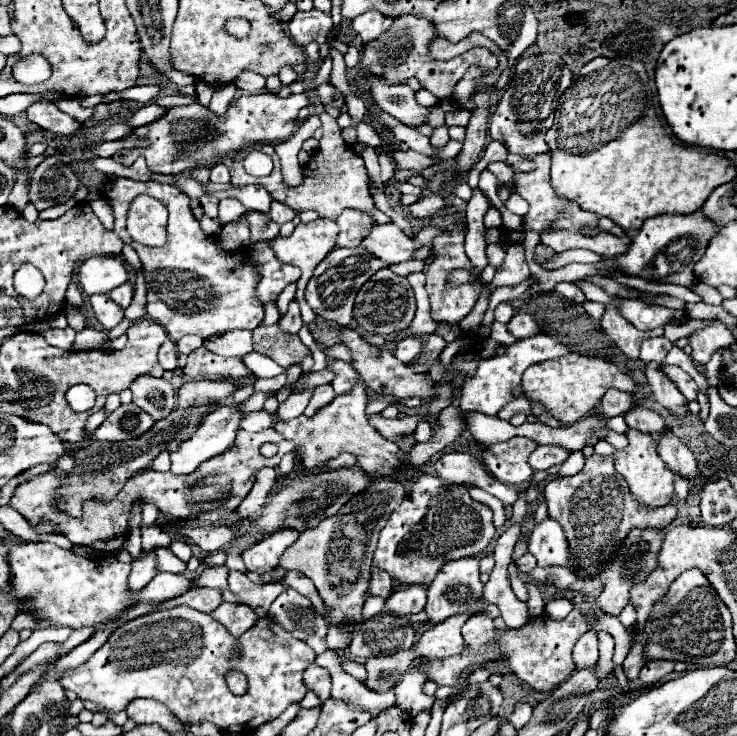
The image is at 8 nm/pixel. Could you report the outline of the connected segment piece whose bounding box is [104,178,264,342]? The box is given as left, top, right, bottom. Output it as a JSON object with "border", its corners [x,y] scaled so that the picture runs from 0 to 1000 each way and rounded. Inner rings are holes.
{"border":[[[160,242],[141,255],[141,269],[155,288],[157,318],[166,318],[163,326],[168,332],[174,329],[193,353],[193,370],[201,394],[198,424],[209,438],[225,446],[228,457],[236,465],[242,465],[252,454],[282,459],[320,446],[345,448],[355,438],[358,416],[345,402],[350,375],[342,356],[326,342],[315,342],[315,348],[309,348],[312,342],[304,342],[290,323],[282,323],[271,313],[271,304],[258,285],[258,269],[250,261],[228,250],[214,250],[209,245],[187,247],[176,242]],[[187,264],[217,269],[231,288],[228,326],[220,337],[204,337],[187,329],[176,329],[171,318],[174,277]]]}

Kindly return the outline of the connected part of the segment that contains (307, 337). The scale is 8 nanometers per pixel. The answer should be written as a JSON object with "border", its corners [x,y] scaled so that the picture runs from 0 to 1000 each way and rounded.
{"border":[[[431,296],[429,302],[421,302],[421,304],[404,304],[393,321],[374,321],[372,326],[364,329],[366,337],[369,337],[369,342],[374,345],[374,351],[377,351],[380,356],[385,356],[385,359],[396,359],[396,361],[404,361],[404,364],[410,367],[410,375],[407,375],[407,379],[403,382],[403,394],[400,399],[400,406],[407,416],[408,431],[411,435],[411,442],[408,448],[404,451],[404,457],[410,462],[410,466],[421,473],[423,480],[426,488],[423,505],[431,505],[442,500],[445,490],[440,480],[431,473],[431,470],[429,470],[425,457],[418,448],[418,442],[429,432],[429,428],[417,413],[412,405],[412,398],[418,382],[421,380],[421,375],[423,375],[423,370],[426,370],[426,364],[429,364],[429,361],[434,359],[434,353],[437,353],[437,351],[440,351],[440,348],[442,348],[442,345],[456,334],[456,318],[459,318],[459,307],[456,307],[453,299]]]}

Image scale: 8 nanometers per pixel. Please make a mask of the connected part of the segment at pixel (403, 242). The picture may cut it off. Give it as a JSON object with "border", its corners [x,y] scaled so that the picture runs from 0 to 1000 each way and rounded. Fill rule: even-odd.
{"border":[[[507,304],[491,334],[521,359],[551,356],[562,351],[562,329],[537,304]]]}

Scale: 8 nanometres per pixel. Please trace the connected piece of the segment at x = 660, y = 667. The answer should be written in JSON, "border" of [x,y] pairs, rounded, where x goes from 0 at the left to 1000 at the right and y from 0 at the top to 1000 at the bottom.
{"border":[[[882,897],[871,905],[866,924],[871,924],[874,929],[887,929],[896,921],[901,921],[904,916],[909,916],[915,910],[915,899],[909,897]]]}

